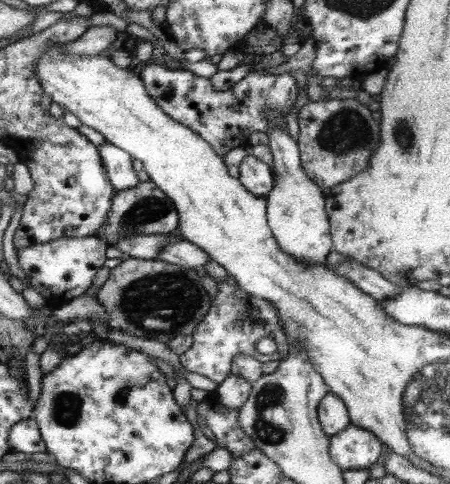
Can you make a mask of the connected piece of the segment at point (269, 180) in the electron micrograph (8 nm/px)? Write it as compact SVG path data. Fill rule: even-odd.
M249 153L239 165L240 183L254 195L265 197L274 185L274 176L267 163Z

